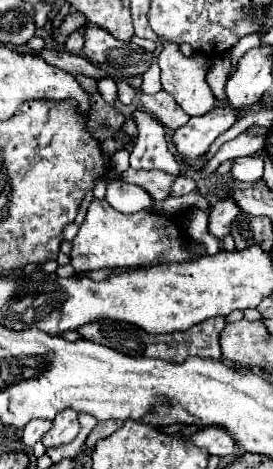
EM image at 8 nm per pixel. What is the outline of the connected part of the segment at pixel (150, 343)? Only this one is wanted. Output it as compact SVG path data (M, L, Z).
M218 316L218 318L210 318L210 320L204 320L196 326L192 326L190 330L184 330L180 334L148 334L146 330L138 328L138 326L132 326L128 322L112 322L112 320L98 320L98 322L88 322L84 326L78 328L78 334L84 338L84 340L90 340L90 342L96 342L96 344L104 344L108 348L114 348L126 356L134 356L134 358L140 358L140 356L148 356L148 358L166 358L166 360L172 360L172 362L184 362L188 356L210 356L210 358L222 358L220 354L220 344L218 344L218 336L222 332L222 328L226 326L224 318Z

